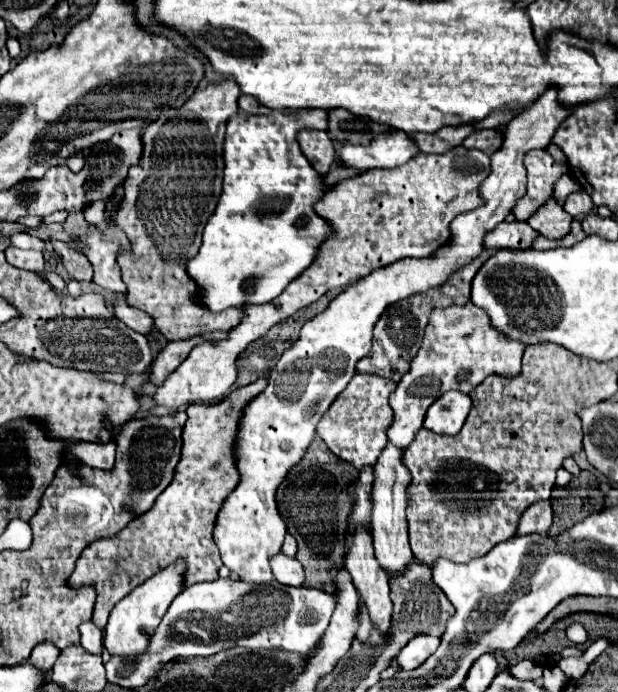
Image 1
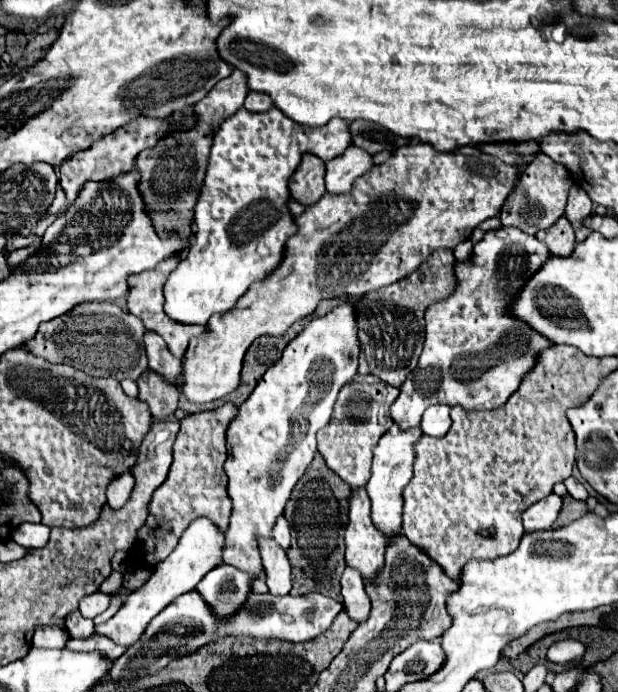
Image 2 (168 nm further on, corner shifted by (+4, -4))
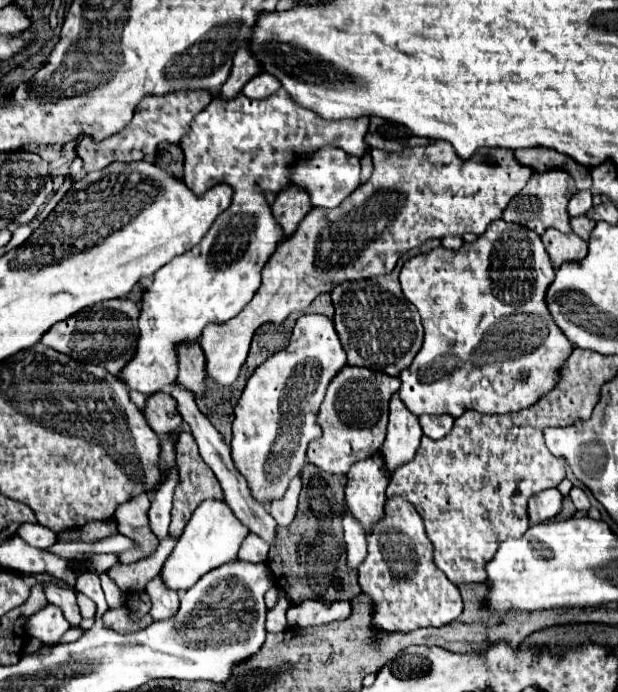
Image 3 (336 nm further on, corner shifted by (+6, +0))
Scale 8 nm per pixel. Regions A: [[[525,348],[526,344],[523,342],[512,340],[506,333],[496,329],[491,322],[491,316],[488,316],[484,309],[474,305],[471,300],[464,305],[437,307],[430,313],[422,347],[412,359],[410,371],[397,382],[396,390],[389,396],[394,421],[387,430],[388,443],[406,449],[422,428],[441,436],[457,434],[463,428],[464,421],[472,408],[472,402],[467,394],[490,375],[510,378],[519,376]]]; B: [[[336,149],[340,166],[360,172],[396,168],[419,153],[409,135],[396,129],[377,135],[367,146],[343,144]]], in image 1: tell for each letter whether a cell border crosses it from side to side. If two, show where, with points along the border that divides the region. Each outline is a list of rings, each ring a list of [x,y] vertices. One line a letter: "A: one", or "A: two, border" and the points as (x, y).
A: two, border (466, 394), (461, 391), (449, 390), (440, 395), (427, 408), (422, 423), (423, 427)
B: one

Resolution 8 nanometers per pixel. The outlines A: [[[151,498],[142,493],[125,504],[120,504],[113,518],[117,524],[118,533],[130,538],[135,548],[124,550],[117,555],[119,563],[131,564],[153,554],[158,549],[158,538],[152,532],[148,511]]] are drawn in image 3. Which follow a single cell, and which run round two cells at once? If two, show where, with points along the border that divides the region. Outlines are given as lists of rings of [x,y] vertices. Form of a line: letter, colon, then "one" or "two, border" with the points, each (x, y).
A: one

